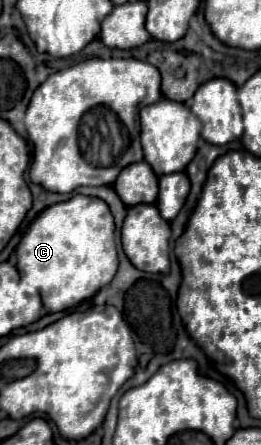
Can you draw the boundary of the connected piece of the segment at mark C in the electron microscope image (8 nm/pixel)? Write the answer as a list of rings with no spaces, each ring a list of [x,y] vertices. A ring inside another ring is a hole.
[[[74,195],[68,201],[50,205],[34,219],[16,247],[16,255],[16,267],[22,273],[20,281],[42,297],[48,311],[76,307],[108,285],[118,271],[112,213],[102,199],[86,195]],[[82,271],[88,273],[84,273],[86,279],[82,279]]]

